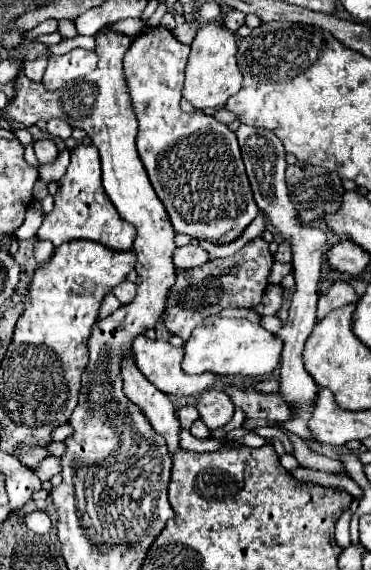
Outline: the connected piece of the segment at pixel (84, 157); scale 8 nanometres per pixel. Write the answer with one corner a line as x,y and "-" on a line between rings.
78,145
72,149
72,159
68,165
68,173
60,181
60,189
54,195
54,209
44,217
44,223
40,225
38,239
48,239
54,243
54,247
62,245
64,241
74,239
88,239
102,243
114,251
130,251
136,229
130,223
124,223
120,219
118,211
114,209
112,201
108,199
102,179
100,179
100,157
98,149
94,145

